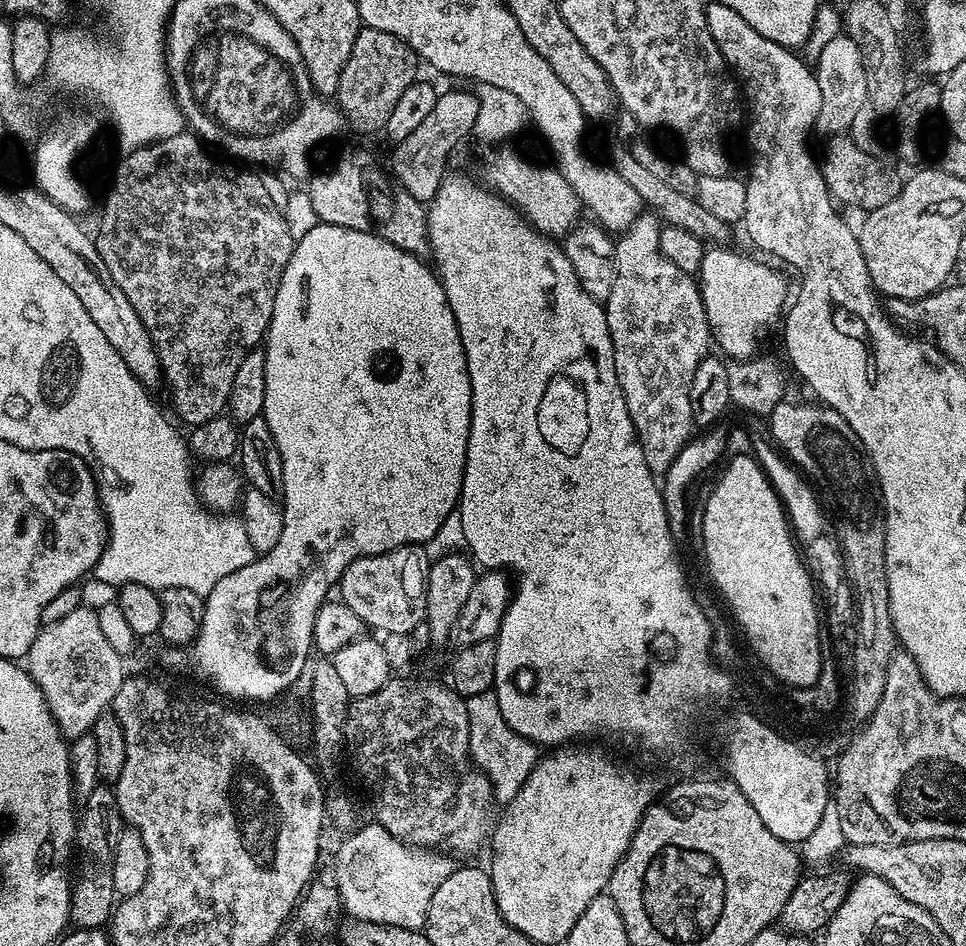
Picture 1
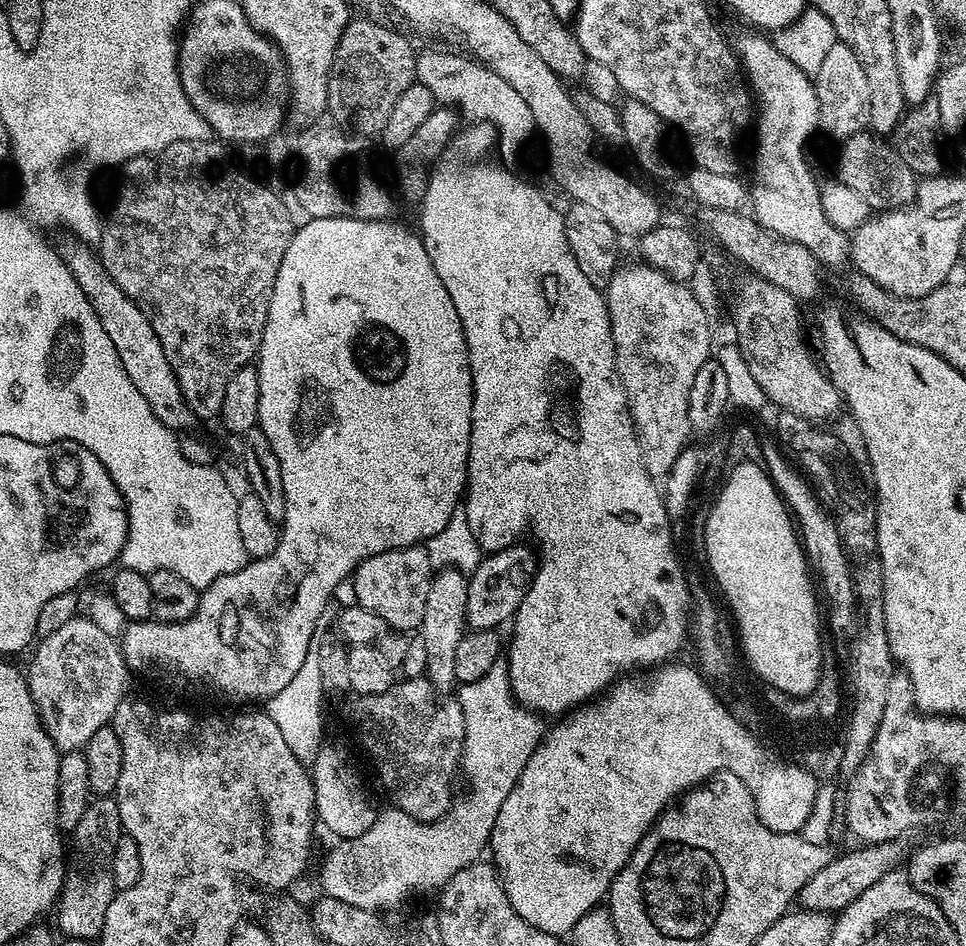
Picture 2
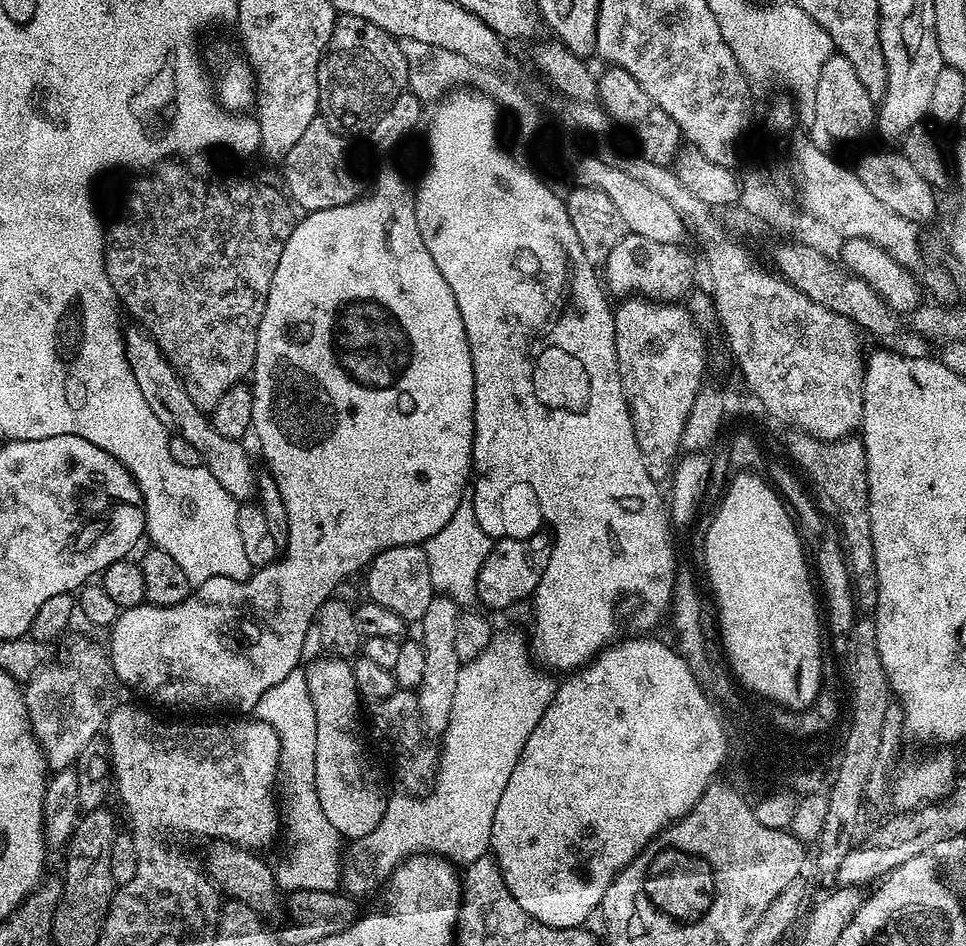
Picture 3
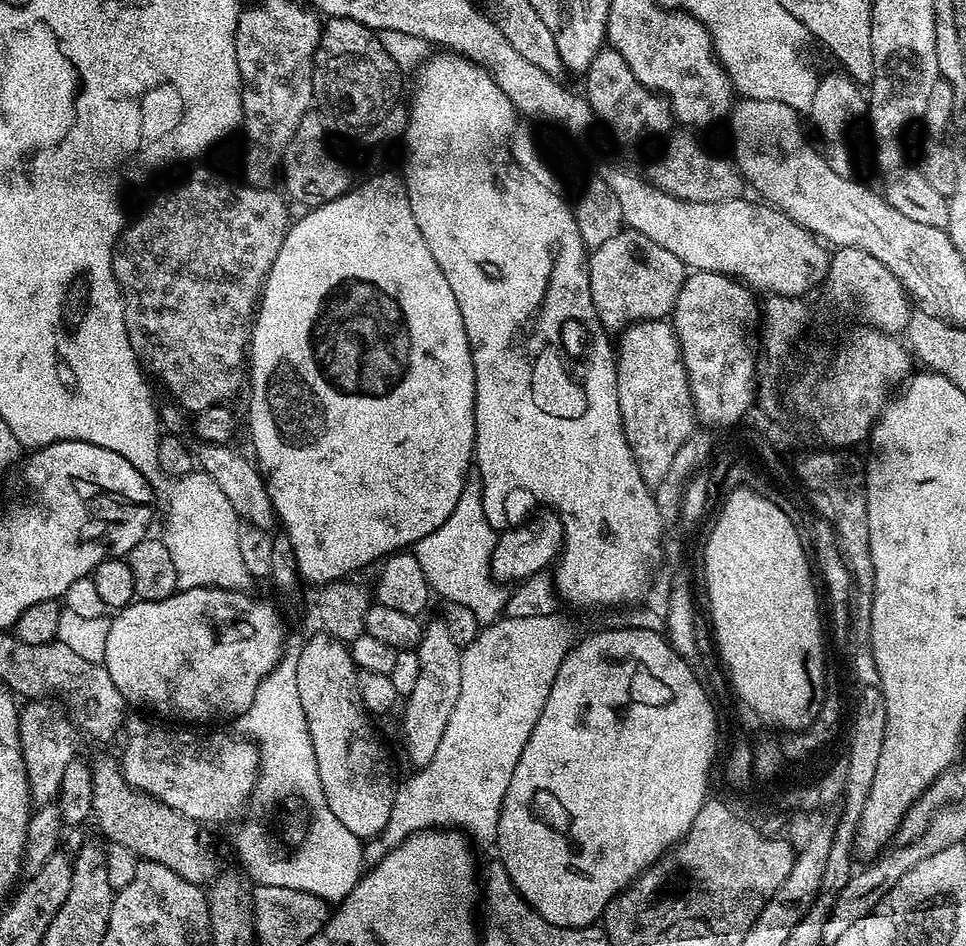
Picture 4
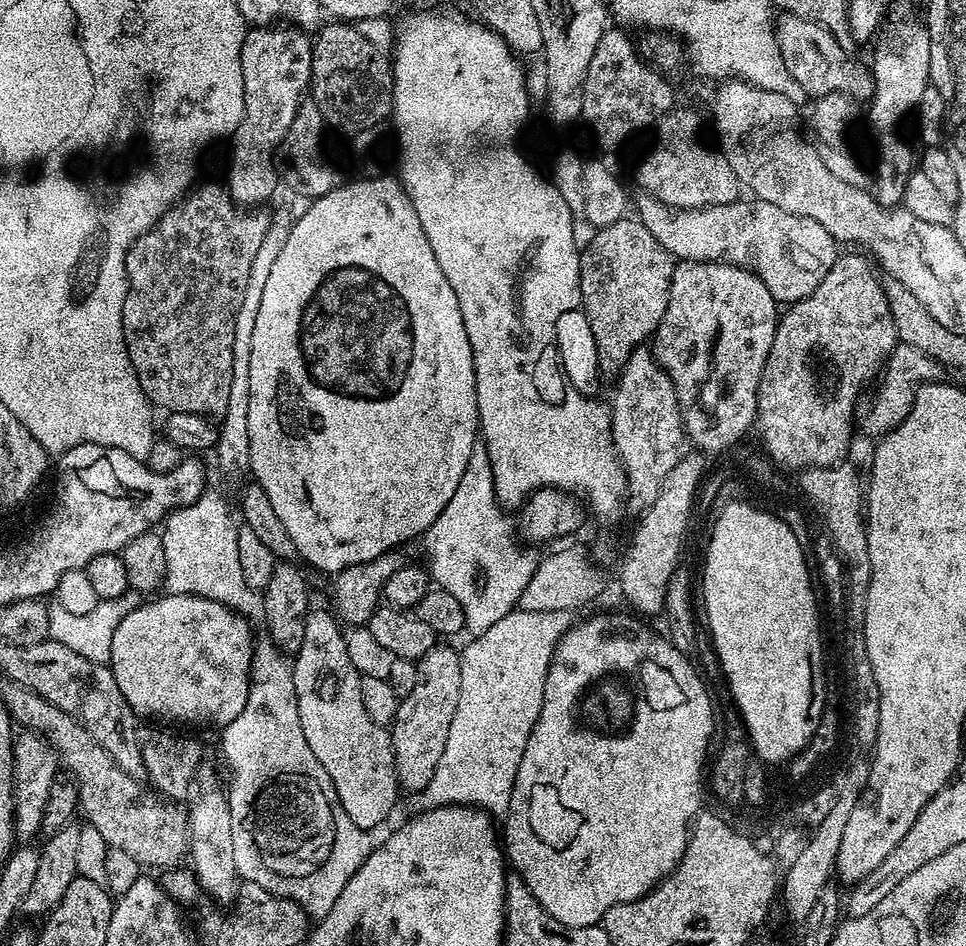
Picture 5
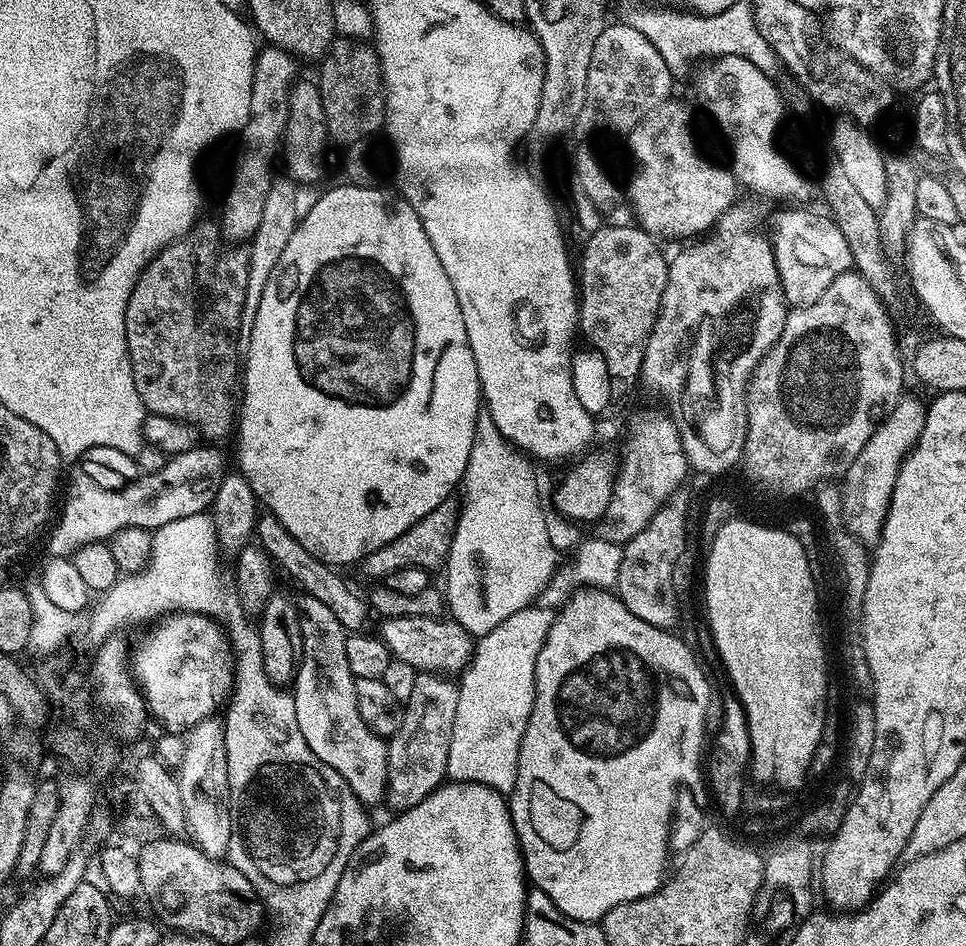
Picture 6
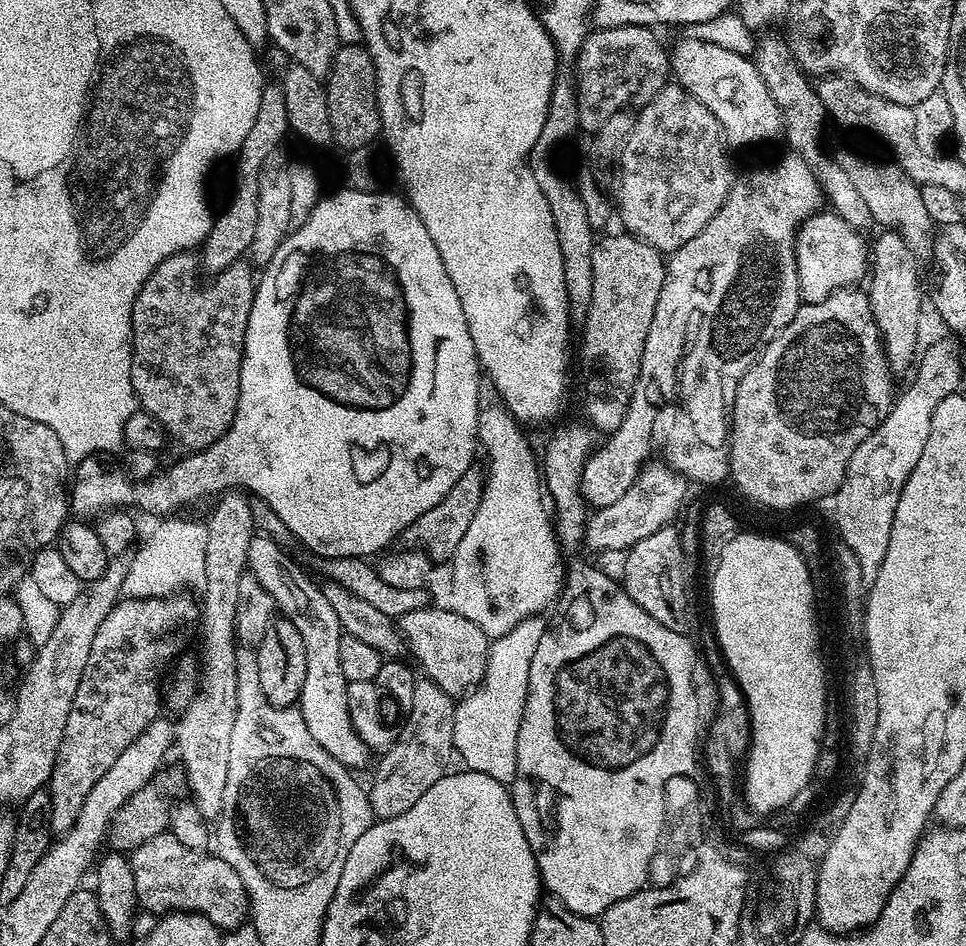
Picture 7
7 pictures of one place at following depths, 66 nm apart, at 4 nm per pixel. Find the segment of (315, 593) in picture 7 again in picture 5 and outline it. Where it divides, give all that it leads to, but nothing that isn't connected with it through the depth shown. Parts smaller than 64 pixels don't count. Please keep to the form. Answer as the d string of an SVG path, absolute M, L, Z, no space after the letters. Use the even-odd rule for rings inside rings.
M313 607L306 616L305 634L300 649L294 656L292 677L298 698L298 718L302 722L302 734L306 734L310 750L314 750L314 758L318 758L318 762L322 762L322 767L326 769L326 774L330 774L338 802L342 810L346 810L354 826L373 830L391 814L392 807L396 804L396 795L401 795L402 792L400 781L396 779L392 737L387 727L376 724L374 718L366 714L366 705L362 702L361 674L354 662L350 662L350 654L346 654L344 632L336 616L327 607Z

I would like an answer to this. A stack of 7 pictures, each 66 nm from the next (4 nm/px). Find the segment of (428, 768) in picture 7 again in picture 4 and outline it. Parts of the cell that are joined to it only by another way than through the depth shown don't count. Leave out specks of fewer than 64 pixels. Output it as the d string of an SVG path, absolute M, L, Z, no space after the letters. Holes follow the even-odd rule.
M436 618L423 625L420 642L415 647L420 663L418 682L403 701L404 752L408 755L409 762L416 764L412 766L423 766L431 762L438 751L438 742L442 742L446 722L450 722L454 702L458 702L458 690L462 690L461 651L461 645L452 637L443 619Z

